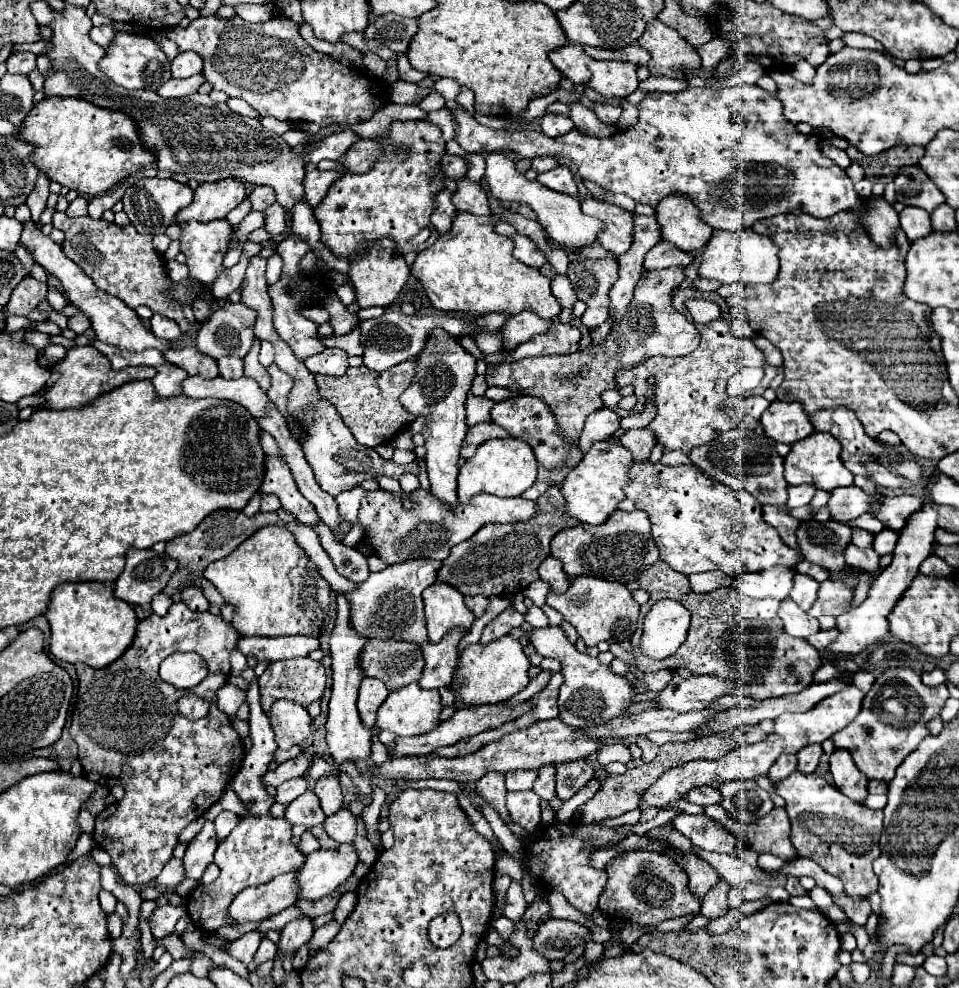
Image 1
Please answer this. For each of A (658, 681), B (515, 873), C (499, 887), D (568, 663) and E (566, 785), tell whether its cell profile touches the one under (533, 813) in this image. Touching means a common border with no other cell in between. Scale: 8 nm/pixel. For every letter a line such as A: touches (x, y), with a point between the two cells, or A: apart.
A: apart
B: apart
C: apart
D: apart
E: apart

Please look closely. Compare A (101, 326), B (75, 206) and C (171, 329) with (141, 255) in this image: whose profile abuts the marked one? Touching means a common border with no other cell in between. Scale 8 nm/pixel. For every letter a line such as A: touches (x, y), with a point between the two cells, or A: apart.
A: touches (94, 282)
B: touches (75, 216)
C: touches (172, 320)

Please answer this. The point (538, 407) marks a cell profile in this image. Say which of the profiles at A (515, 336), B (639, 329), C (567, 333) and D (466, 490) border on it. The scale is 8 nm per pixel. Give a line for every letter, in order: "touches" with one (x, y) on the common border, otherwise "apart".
A: apart
B: touches (555, 421)
C: apart
D: touches (528, 444)

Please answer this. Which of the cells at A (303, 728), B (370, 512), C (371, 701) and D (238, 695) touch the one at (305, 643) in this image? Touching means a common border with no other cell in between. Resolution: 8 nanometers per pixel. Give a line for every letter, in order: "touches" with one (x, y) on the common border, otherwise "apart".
A: apart
B: apart
C: apart
D: apart

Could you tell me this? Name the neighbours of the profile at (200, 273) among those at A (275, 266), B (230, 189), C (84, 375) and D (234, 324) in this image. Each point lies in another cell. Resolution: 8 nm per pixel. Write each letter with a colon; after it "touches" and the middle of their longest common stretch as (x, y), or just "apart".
A: apart
B: touches (201, 221)
C: apart
D: apart

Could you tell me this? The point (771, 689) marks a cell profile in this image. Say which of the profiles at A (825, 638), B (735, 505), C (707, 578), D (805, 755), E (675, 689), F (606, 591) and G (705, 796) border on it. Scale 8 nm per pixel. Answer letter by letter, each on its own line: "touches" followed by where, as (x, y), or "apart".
A: touches (813, 646)
B: touches (673, 568)
C: touches (704, 592)
D: apart
E: touches (716, 676)
F: touches (636, 623)
G: apart

